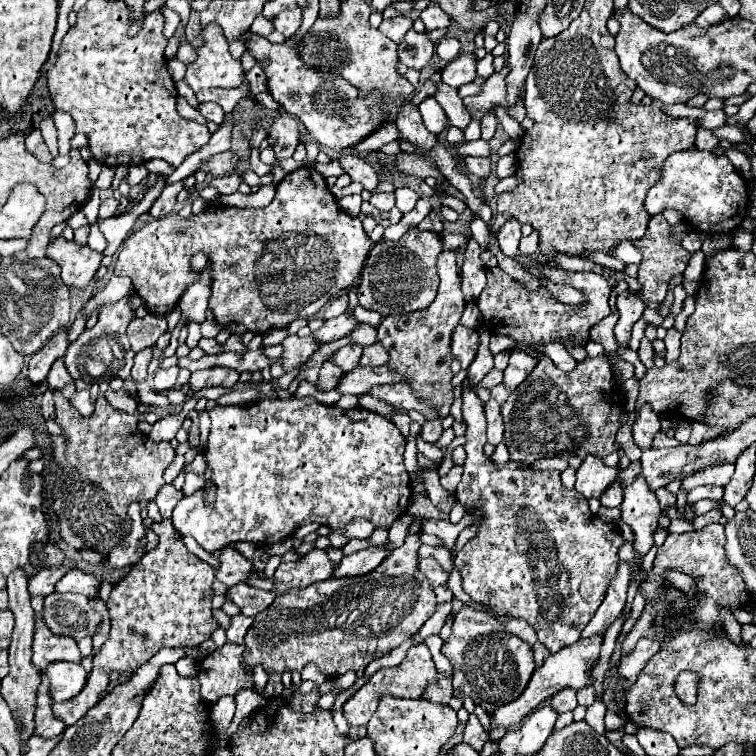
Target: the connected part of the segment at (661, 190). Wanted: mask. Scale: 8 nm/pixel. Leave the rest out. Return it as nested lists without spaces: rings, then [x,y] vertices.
[[[686,149],[672,153],[660,167],[660,179],[648,189],[644,197],[644,207],[650,215],[660,215],[664,209],[676,209],[684,215],[686,221],[696,225],[696,229],[704,233],[728,233],[736,229],[746,217],[749,203],[747,184],[735,184],[735,168],[725,155],[715,155],[712,151],[700,151],[700,149]]]

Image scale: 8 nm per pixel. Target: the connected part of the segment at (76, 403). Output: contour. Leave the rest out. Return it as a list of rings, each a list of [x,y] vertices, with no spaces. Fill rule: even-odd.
[[[76,391],[74,397],[70,399],[70,403],[72,403],[72,407],[76,407],[82,415],[90,415],[90,413],[94,411],[94,405],[92,405],[92,401],[90,401],[90,393],[88,393],[88,391]]]

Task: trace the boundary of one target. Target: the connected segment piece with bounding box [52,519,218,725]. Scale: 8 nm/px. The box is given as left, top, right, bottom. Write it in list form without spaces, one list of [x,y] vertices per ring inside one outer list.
[[[172,519],[154,521],[152,529],[158,533],[158,547],[148,551],[132,567],[132,571],[118,585],[114,585],[114,589],[112,589],[112,595],[110,595],[110,601],[108,601],[108,611],[110,611],[110,621],[112,621],[110,637],[102,645],[98,655],[94,655],[94,669],[88,673],[88,681],[86,681],[84,689],[74,699],[52,705],[52,713],[58,719],[62,719],[66,725],[76,723],[100,699],[100,695],[104,695],[104,691],[110,683],[110,677],[108,677],[110,671],[136,671],[140,665],[144,665],[162,647],[200,645],[218,627],[218,623],[212,621],[214,617],[212,617],[212,609],[210,609],[214,569],[206,561],[198,559],[194,553],[190,553],[186,549],[186,545],[182,543],[182,535],[174,529]]]

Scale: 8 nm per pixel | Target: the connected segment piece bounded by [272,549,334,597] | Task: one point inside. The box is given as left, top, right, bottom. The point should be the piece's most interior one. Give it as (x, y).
(314, 566)

